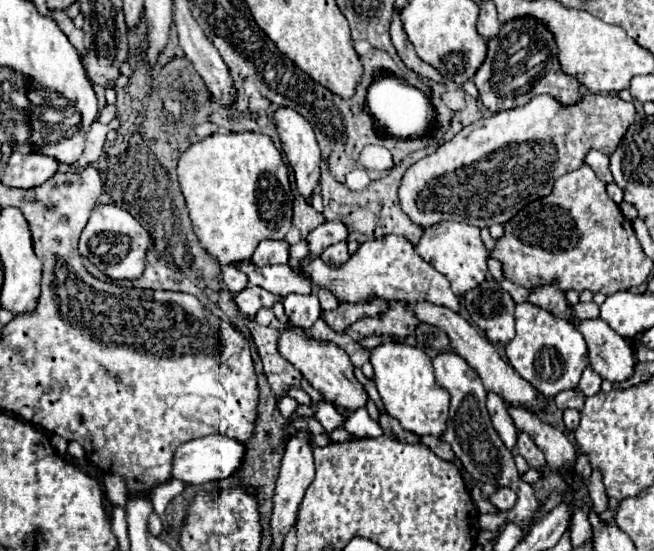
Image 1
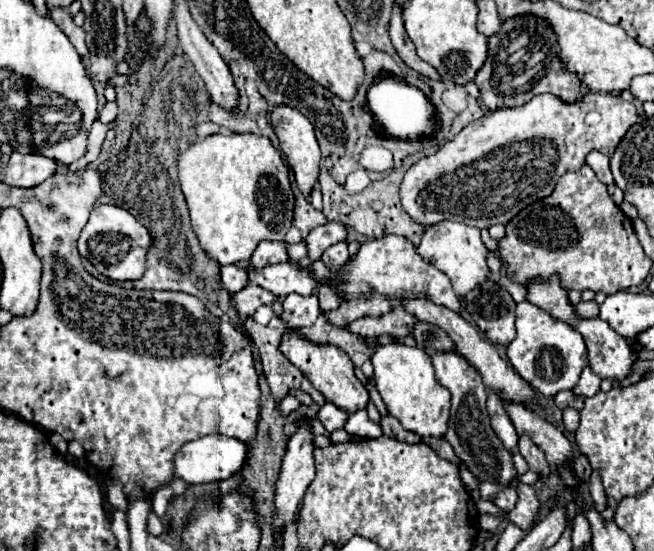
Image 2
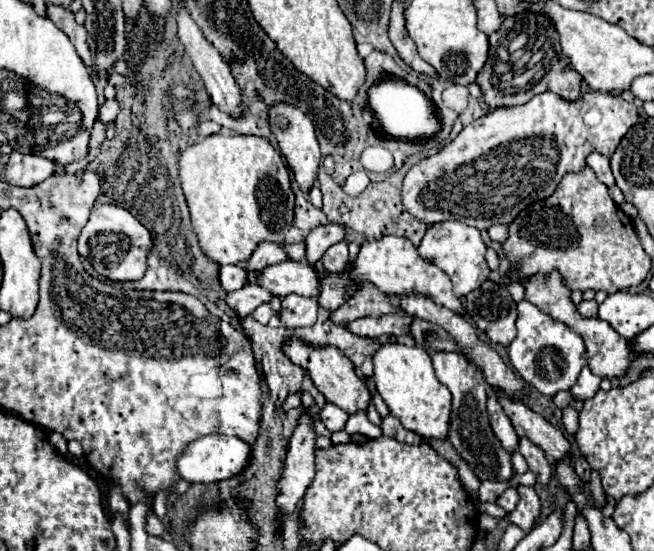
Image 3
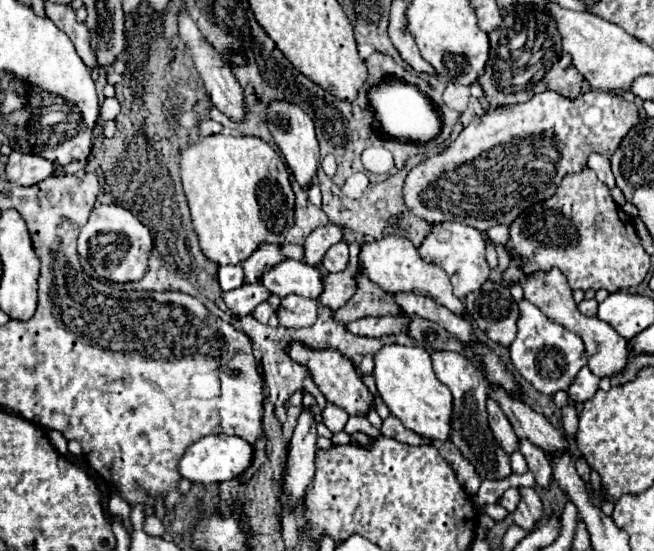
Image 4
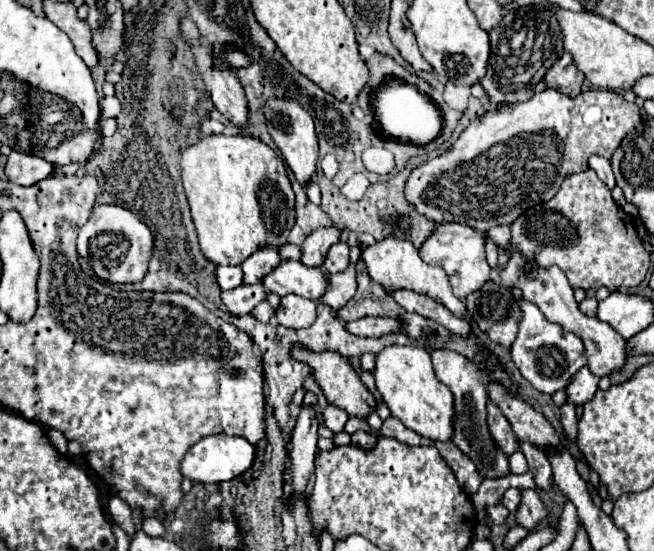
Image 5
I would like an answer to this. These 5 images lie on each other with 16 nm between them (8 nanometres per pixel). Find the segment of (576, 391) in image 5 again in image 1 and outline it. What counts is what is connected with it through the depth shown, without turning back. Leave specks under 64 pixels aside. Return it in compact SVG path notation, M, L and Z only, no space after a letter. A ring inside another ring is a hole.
M584 370L576 388L584 392L584 396L594 396L596 392L600 392L600 384L602 384L602 378L594 370Z

